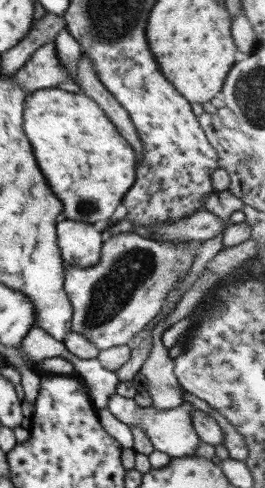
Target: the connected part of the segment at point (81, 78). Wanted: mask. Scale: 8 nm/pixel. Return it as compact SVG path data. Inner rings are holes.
M83 53L79 58L75 82L80 86L82 93L89 99L96 101L96 104L104 110L108 120L112 120L112 124L118 128L120 136L124 136L128 140L128 144L132 146L132 150L136 152L136 158L140 162L145 150L142 141L136 134L136 130L134 130L134 126L132 126L132 122L130 122L130 118L128 118L128 113L112 94L102 86L102 83L96 78L90 59Z

